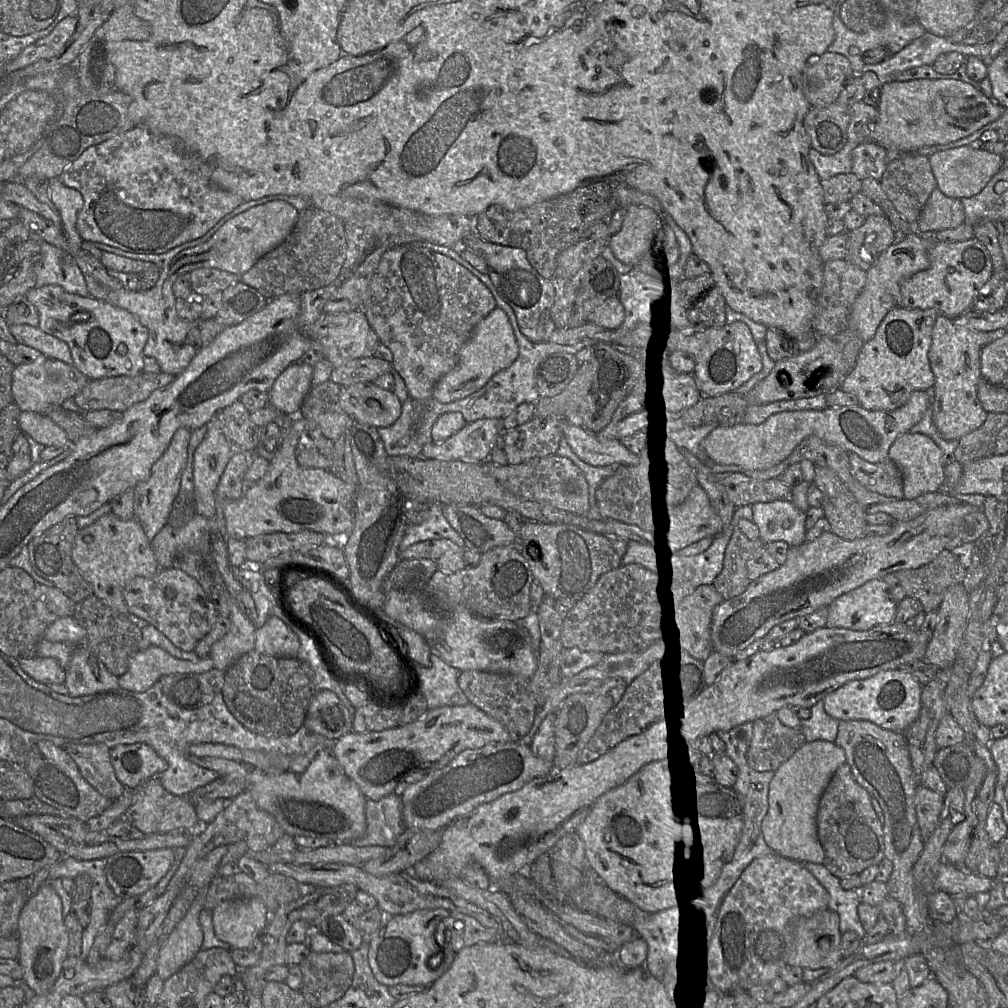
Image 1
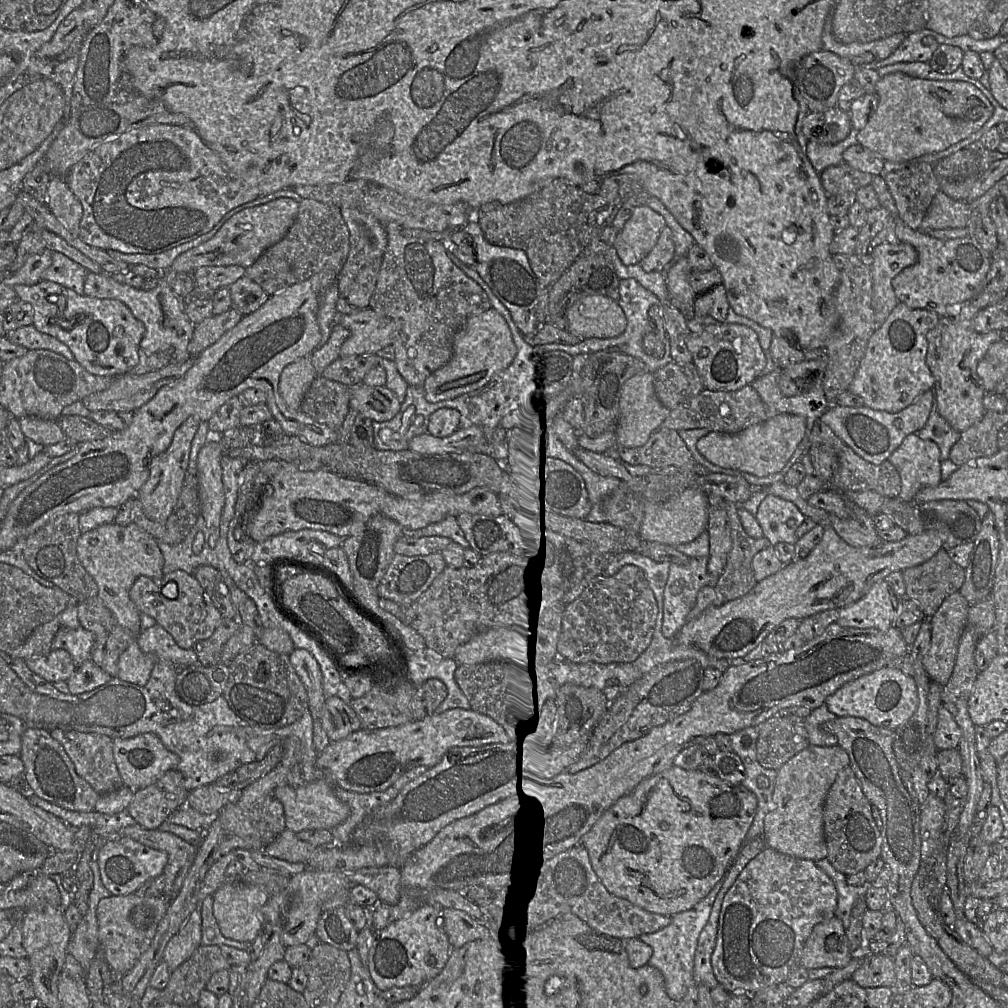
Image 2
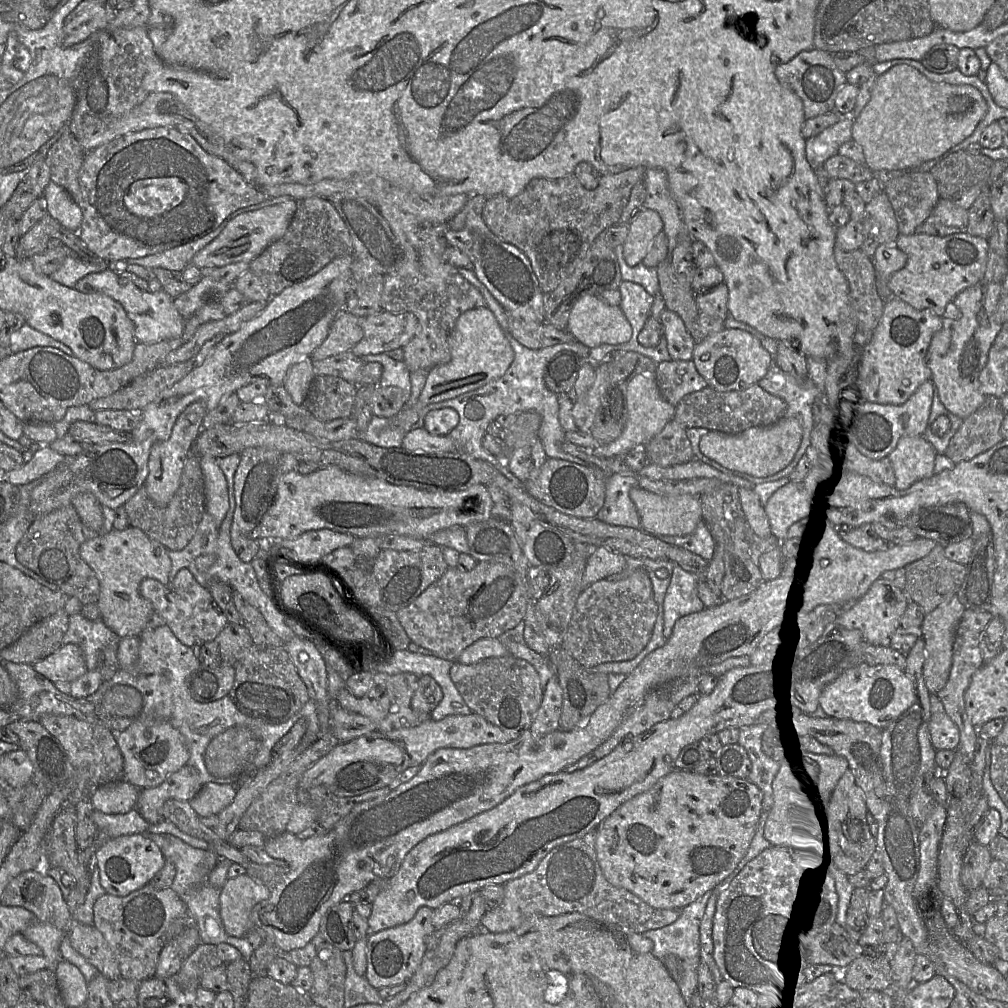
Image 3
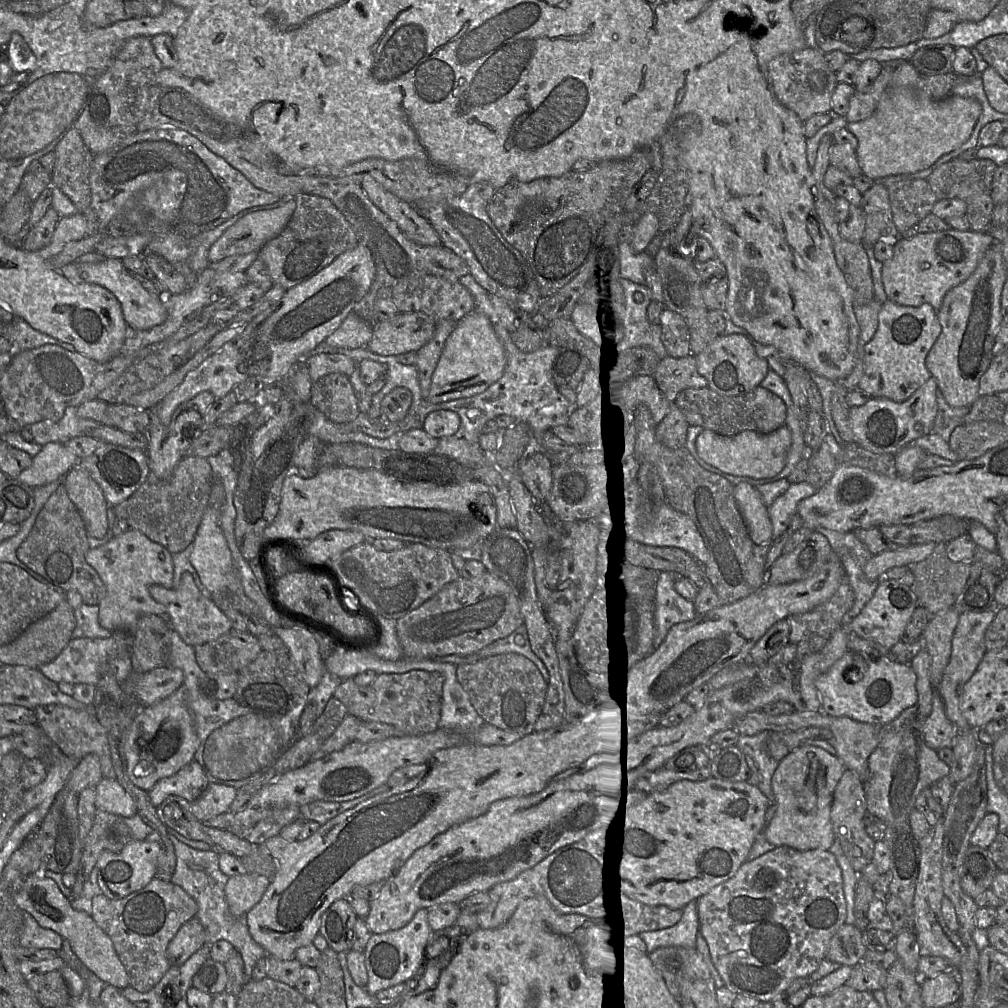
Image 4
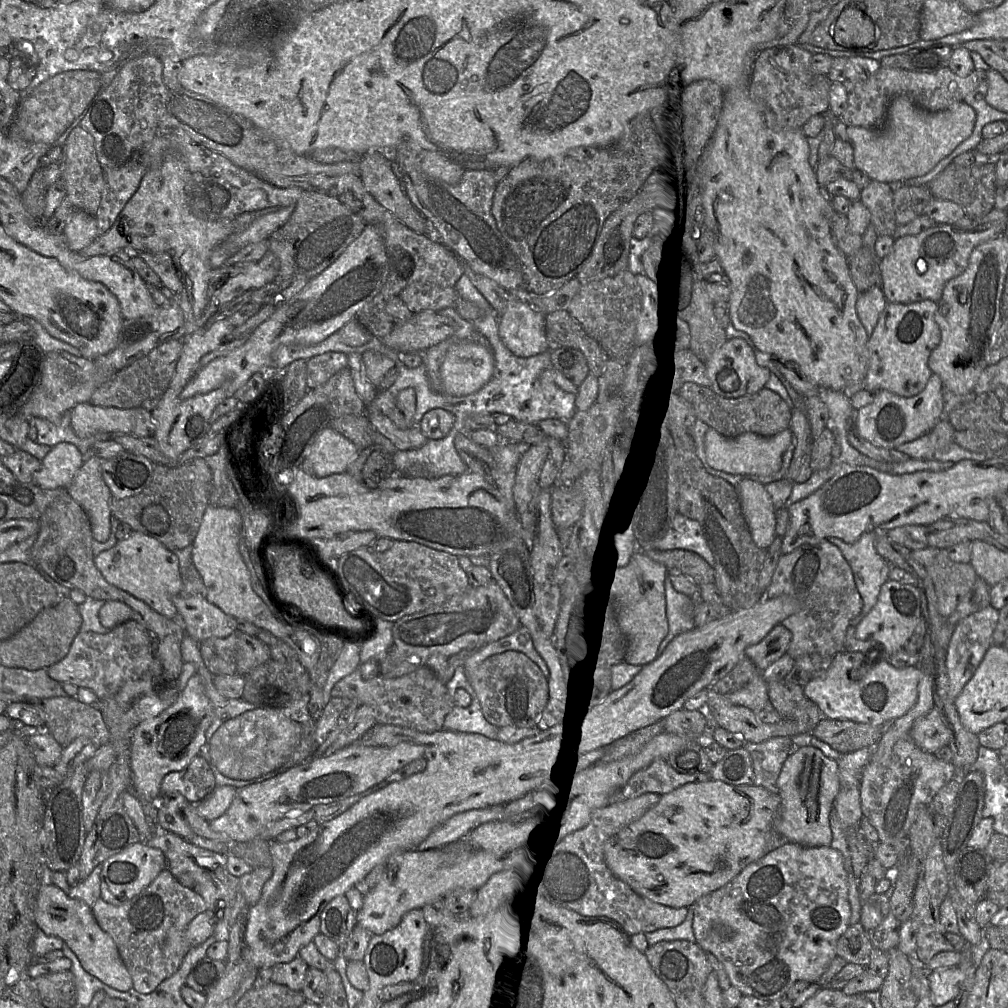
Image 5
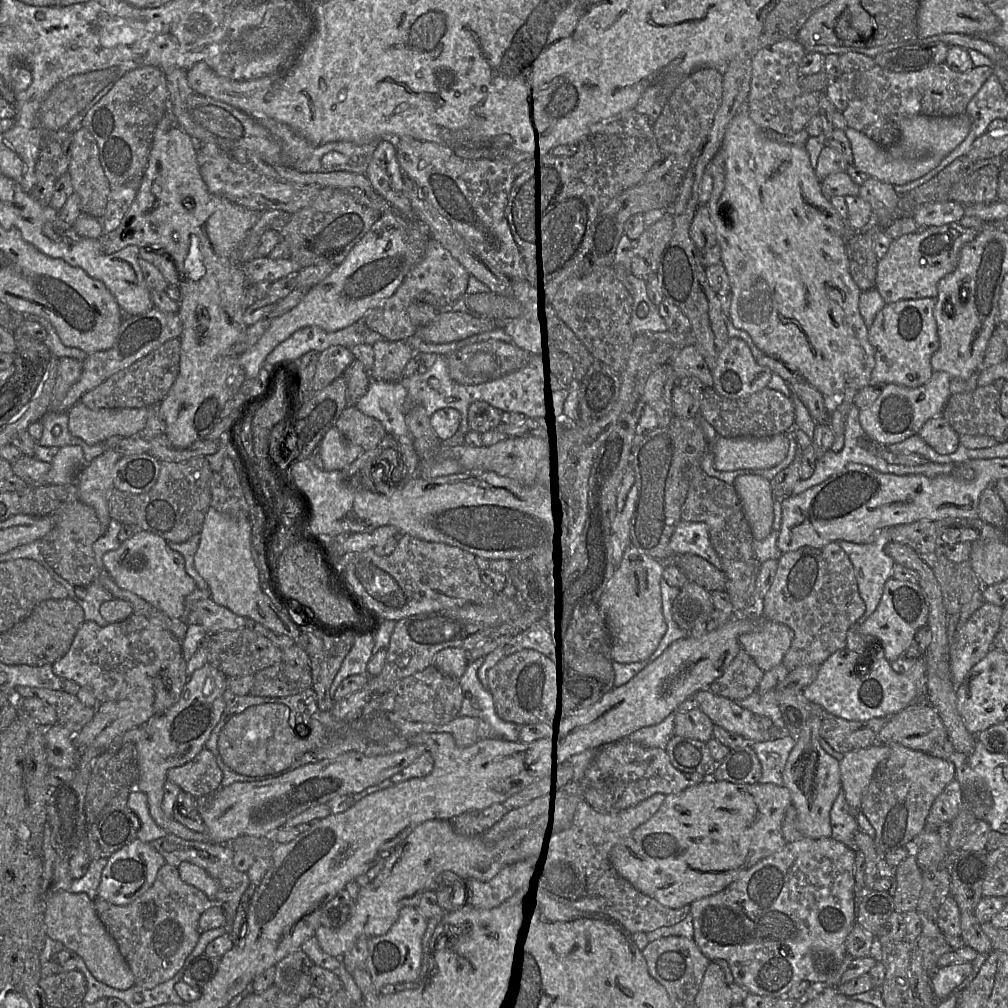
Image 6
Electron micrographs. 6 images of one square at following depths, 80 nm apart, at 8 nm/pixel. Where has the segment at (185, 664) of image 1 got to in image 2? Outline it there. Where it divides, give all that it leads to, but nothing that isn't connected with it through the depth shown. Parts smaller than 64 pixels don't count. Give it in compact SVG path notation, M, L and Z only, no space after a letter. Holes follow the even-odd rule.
M134 641L120 655L117 676L120 680L139 686L147 684L156 657L141 651L137 641Z

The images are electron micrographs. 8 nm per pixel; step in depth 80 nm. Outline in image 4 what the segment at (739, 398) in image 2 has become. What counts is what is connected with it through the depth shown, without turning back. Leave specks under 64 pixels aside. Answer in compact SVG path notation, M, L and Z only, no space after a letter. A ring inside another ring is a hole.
M762 386L737 396L721 395L708 387L688 388L677 396L675 404L684 415L689 427L701 426L724 436L736 435L746 430L769 434L785 425L787 414L784 401Z

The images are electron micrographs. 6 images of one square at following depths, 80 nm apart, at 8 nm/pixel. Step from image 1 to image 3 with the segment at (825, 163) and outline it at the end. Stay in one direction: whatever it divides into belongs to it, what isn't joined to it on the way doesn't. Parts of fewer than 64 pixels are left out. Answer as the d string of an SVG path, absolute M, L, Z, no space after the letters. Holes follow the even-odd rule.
M844 114L834 125L806 139L806 158L812 169L823 167L826 160L838 153L843 143L852 139L854 118L853 114Z

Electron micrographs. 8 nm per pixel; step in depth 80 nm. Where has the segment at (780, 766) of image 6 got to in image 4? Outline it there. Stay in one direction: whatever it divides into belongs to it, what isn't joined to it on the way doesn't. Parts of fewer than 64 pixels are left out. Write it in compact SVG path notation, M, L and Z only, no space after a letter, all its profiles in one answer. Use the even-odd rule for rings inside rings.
M763 731L753 736L739 735L737 744L745 756L751 770L747 783L758 787L761 792L774 803L772 777L779 765L767 751L767 739L771 731Z

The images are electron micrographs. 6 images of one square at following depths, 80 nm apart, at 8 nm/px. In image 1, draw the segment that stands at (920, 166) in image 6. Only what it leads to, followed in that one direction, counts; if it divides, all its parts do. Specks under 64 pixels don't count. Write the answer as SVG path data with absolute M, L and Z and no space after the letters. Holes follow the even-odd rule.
M918 79L882 84L877 107L878 121L870 141L889 150L917 149L963 139L997 120L1003 107L996 106L972 85L959 80Z

